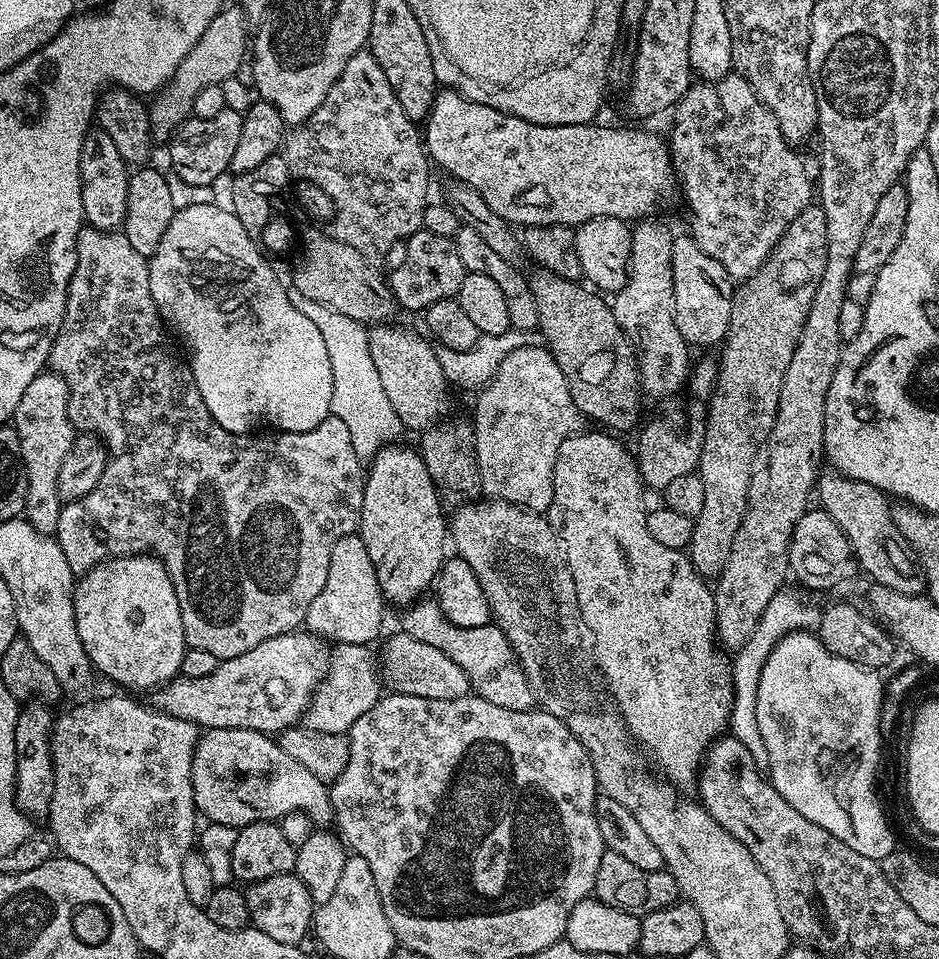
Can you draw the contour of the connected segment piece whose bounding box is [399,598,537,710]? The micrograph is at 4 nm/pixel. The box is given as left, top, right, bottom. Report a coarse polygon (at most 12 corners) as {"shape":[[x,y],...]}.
{"shape":[[432,598],[399,627],[462,666],[471,691],[529,710],[535,692],[495,623],[454,626]]}

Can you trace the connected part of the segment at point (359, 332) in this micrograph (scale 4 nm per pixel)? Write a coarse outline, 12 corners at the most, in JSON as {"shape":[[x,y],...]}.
{"shape":[[302,290],[288,297],[326,342],[331,415],[370,462],[406,432],[369,329]]}

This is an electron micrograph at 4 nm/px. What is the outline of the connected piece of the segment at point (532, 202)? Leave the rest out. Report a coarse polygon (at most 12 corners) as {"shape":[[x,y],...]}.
{"shape":[[455,90],[433,165],[513,226],[651,217],[678,188],[640,128],[538,126]]}

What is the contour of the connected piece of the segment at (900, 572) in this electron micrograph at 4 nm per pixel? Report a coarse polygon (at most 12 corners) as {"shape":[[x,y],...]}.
{"shape":[[835,470],[819,507],[869,581],[917,595],[918,564],[889,497]]}

